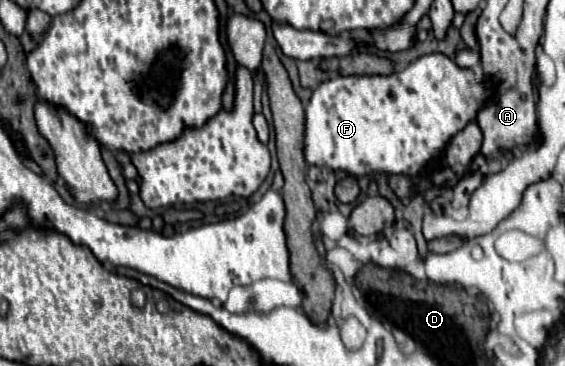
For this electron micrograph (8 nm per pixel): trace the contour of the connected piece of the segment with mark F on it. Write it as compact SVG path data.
M427 54L421 56L419 60L411 62L407 68L403 68L397 74L391 76L335 76L329 78L325 82L321 82L313 94L311 100L305 108L305 162L319 166L319 168L337 168L337 170L349 170L349 174L355 176L365 176L371 172L387 172L387 174L405 174L405 176L417 176L427 164L433 164L441 154L445 144L459 132L465 128L465 124L469 120L475 120L477 110L483 106L483 102L493 94L493 90L485 90L483 84L475 84L475 76L473 70L461 70L451 58L447 58L445 54Z

